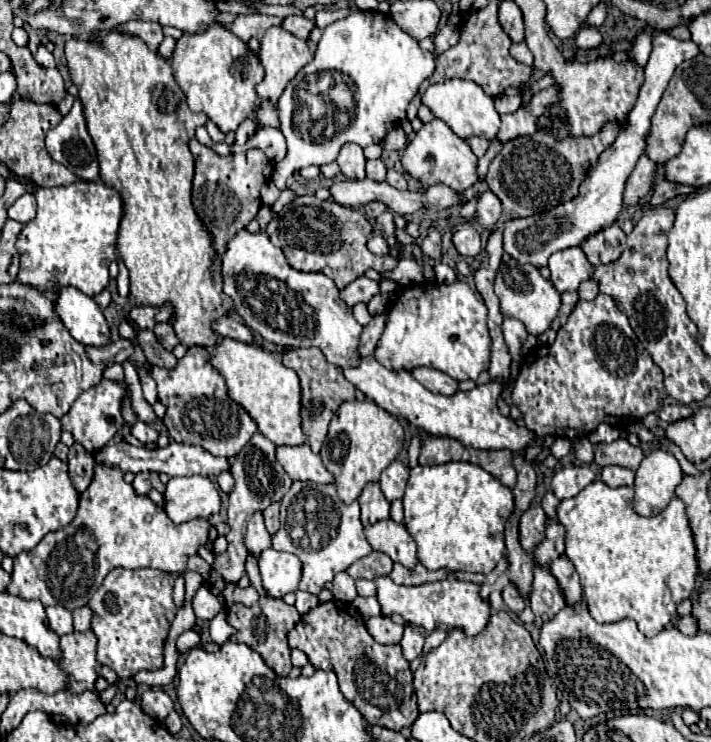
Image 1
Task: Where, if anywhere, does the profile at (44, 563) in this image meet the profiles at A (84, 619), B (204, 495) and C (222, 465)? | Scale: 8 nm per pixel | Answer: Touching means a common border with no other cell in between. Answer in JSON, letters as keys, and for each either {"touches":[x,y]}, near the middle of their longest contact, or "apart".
{"A":{"touches":[79,607]},"B":{"touches":[184,521]},"C":{"touches":[111,465]}}

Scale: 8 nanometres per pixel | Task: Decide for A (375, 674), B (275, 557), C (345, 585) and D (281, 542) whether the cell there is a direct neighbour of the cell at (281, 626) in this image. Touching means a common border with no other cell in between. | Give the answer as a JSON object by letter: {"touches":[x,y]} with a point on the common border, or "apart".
{"A":{"touches":[289,630]},"B":{"touches":[274,597]},"C":"apart","D":"apart"}

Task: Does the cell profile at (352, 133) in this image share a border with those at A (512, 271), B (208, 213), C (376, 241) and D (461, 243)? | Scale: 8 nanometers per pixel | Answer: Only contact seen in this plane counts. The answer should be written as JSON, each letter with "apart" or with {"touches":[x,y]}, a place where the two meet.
{"A":"apart","B":{"touches":[272,172]},"C":"apart","D":"apart"}

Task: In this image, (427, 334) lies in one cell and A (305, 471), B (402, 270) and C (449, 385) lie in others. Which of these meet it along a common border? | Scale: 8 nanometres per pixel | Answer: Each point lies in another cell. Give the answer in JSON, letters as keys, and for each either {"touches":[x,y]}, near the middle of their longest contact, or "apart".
{"A":"apart","B":{"touches":[411,285]},"C":{"touches":[436,369]}}

